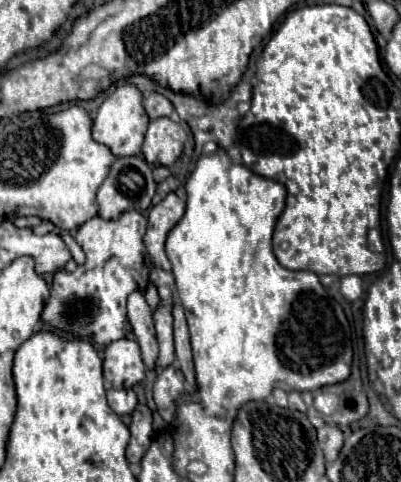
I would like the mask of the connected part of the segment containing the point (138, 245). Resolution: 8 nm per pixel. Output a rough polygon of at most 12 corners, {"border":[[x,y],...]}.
{"border":[[147,218],[79,226],[85,264],[51,280],[41,320],[105,346],[147,288]]}

